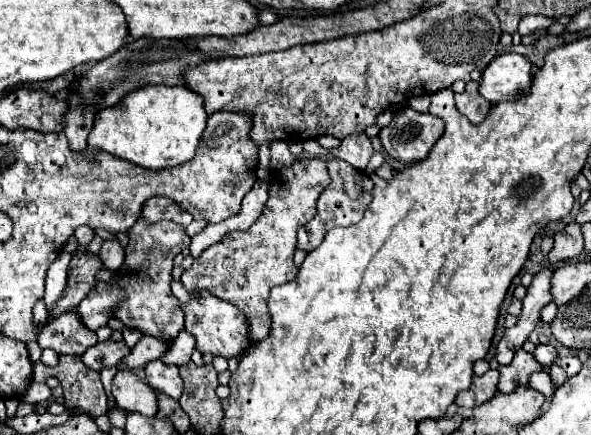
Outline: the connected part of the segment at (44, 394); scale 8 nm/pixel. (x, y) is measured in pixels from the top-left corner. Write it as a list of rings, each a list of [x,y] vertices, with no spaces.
[[[32,383],[26,391],[26,395],[22,395],[18,401],[20,403],[32,403],[32,405],[38,405],[38,403],[46,403],[52,399],[52,391],[46,383]]]

